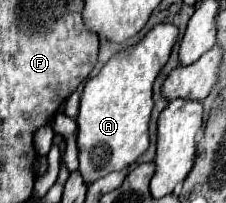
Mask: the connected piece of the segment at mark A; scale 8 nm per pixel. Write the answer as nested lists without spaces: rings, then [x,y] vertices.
[[[160,23],[146,33],[146,37],[110,57],[96,77],[90,77],[82,91],[82,105],[76,119],[78,145],[78,173],[86,185],[96,179],[130,167],[150,143],[148,121],[152,111],[152,83],[166,65],[170,51],[178,39],[178,29],[170,23]]]

